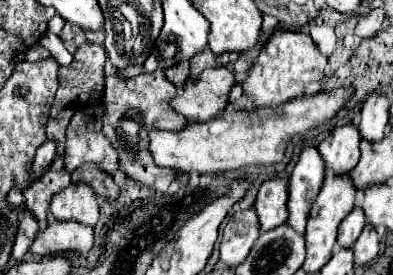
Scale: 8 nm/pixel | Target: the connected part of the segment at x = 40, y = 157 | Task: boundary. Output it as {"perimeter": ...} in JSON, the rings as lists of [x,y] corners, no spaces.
{"perimeter":[[[48,139],[36,151],[36,157],[34,157],[34,175],[40,177],[54,157],[56,157],[56,141]]]}

